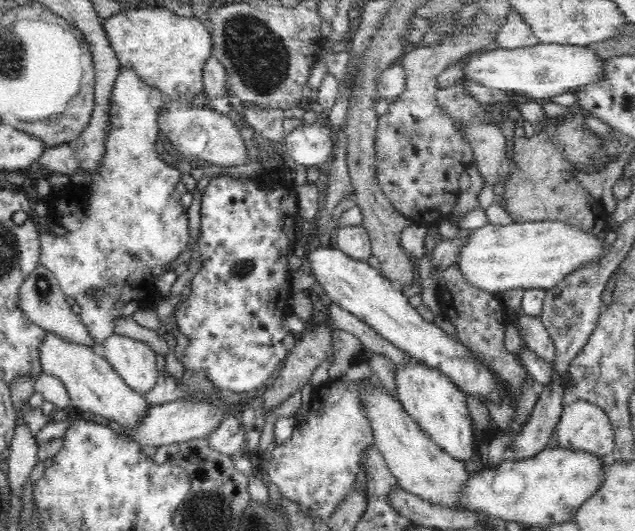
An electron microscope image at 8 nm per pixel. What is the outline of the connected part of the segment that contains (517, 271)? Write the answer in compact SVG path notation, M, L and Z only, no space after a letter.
M528 221L512 223L505 226L492 225L491 223L468 231L468 242L460 250L460 256L454 264L458 265L461 274L469 284L481 290L502 294L509 289L550 289L556 287L566 276L582 268L589 260L602 258L609 248L604 243L603 232L588 233L578 226L562 221Z

